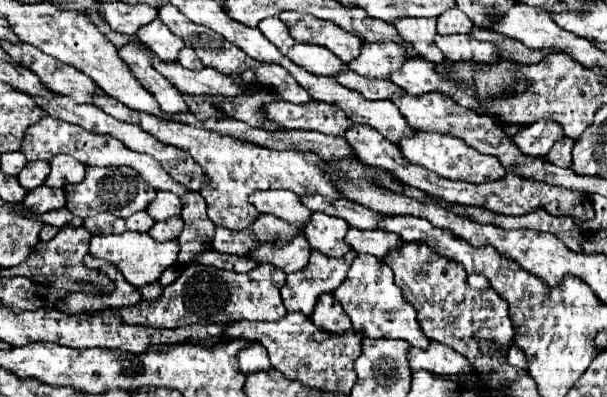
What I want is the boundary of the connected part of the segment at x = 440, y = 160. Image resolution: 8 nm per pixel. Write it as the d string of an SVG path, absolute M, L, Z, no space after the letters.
M415 132L415 136L405 136L399 144L403 156L423 168L429 168L431 172L439 174L447 180L463 180L463 182L491 182L505 176L505 168L497 164L497 158L489 158L461 142L461 138L455 138L451 134L437 134L437 132Z

